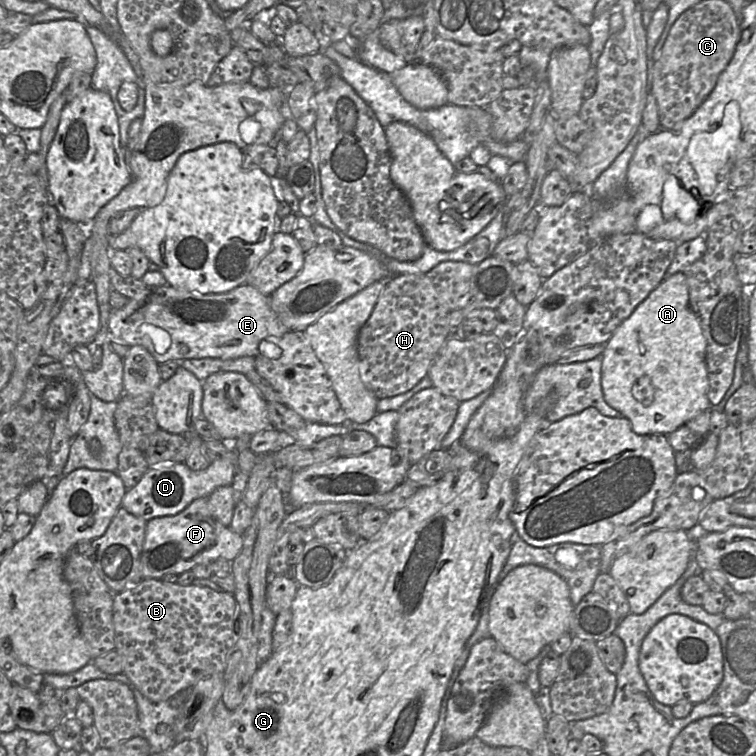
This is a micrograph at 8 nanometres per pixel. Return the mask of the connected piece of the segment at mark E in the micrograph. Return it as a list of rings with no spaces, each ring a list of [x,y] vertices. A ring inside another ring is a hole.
[[[169,284],[149,287],[145,296],[130,299],[123,308],[111,311],[109,330],[110,337],[128,346],[145,347],[159,364],[187,359],[256,357],[263,340],[281,337],[289,331],[272,310],[269,297],[250,284],[219,294],[194,293]]]

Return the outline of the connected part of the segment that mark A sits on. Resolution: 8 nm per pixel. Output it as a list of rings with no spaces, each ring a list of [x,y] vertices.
[[[683,272],[663,279],[604,344],[601,386],[605,401],[621,412],[630,421],[633,431],[640,435],[668,435],[706,409],[711,409],[706,339],[698,317],[690,307],[688,282]]]

